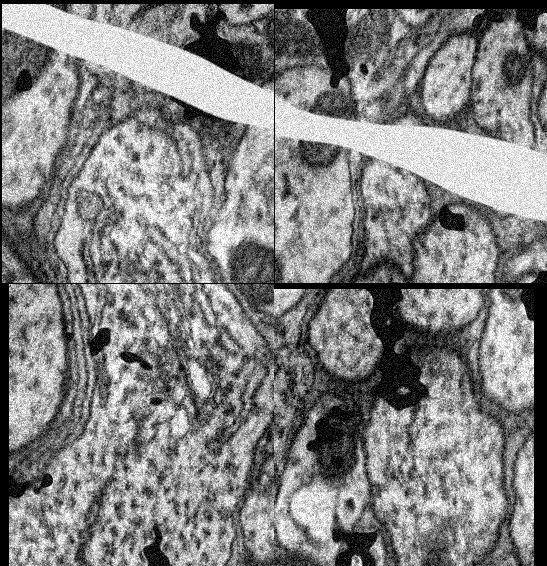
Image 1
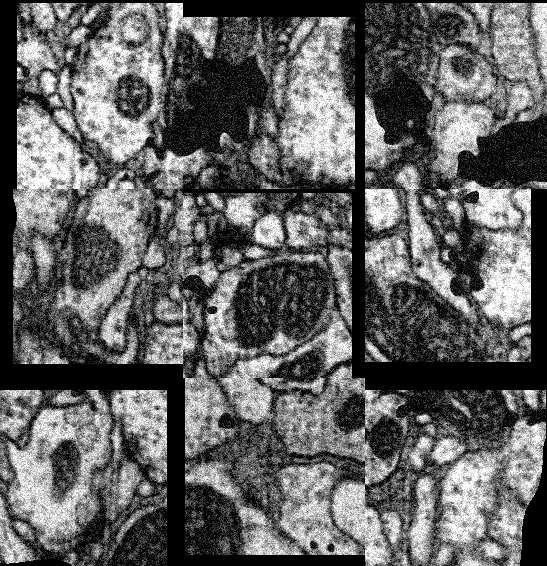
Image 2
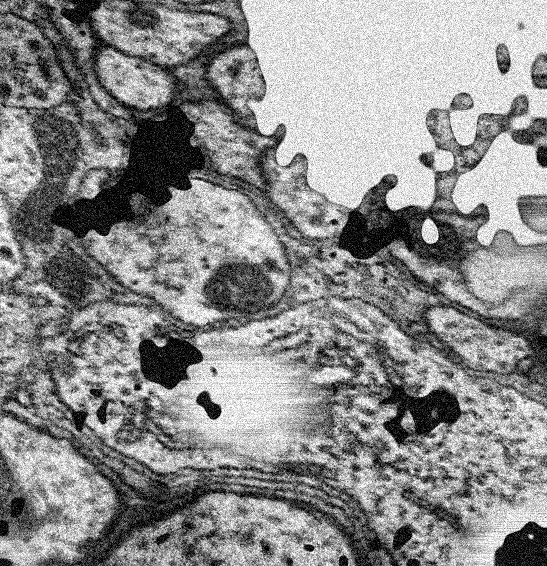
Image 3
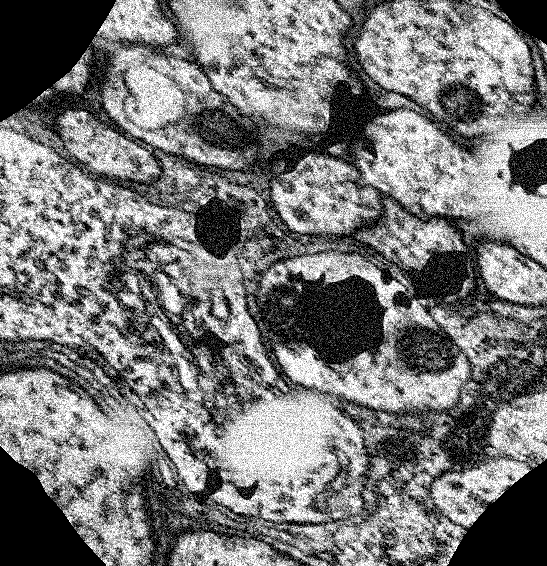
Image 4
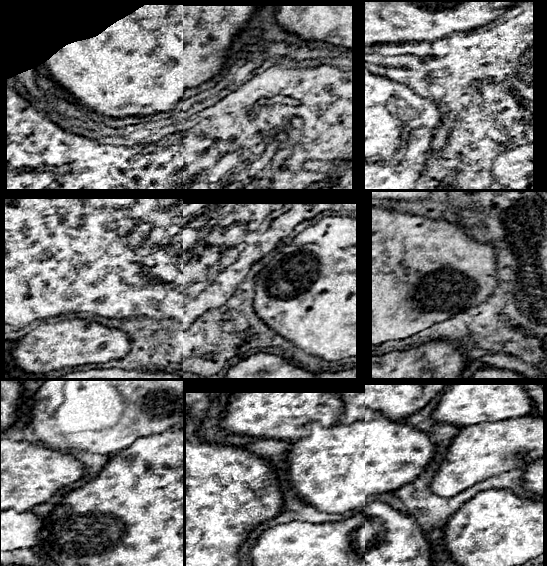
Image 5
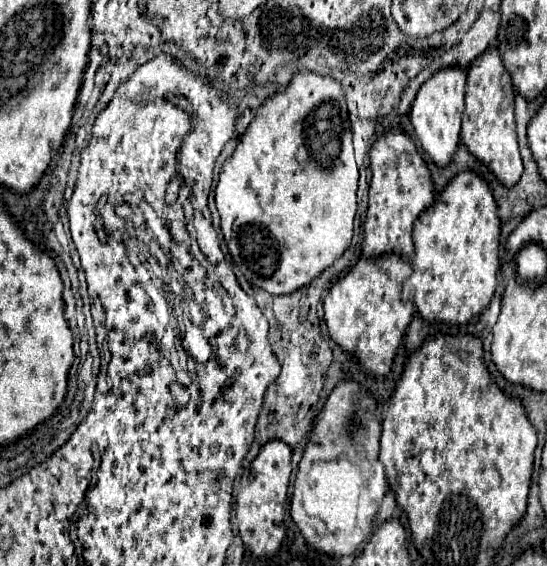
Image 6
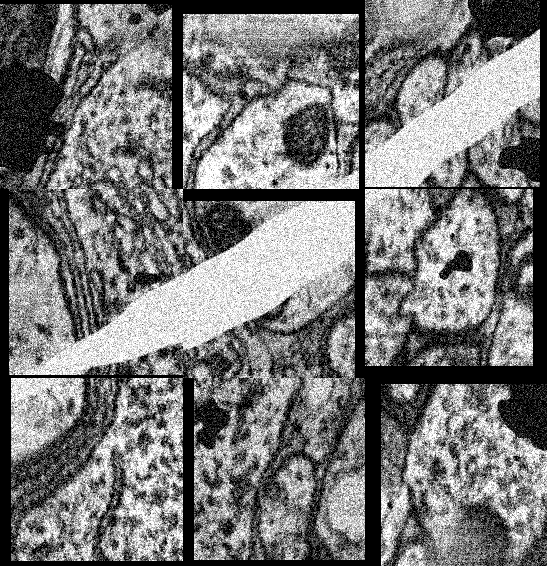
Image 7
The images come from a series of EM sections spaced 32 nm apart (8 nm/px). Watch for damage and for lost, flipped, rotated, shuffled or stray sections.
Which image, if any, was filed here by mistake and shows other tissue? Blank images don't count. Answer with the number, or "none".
2

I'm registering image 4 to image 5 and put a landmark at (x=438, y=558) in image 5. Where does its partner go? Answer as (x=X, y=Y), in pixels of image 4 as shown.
(x=538, y=109)

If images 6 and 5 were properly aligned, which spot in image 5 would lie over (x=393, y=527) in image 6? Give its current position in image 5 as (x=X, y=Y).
(x=74, y=471)

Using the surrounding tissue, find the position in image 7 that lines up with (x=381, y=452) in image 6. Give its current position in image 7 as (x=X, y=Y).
(x=406, y=473)

